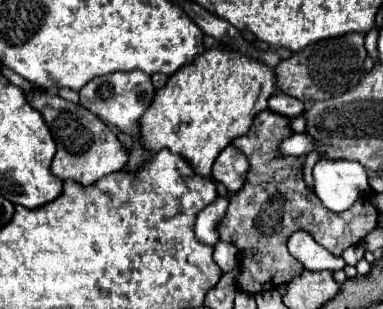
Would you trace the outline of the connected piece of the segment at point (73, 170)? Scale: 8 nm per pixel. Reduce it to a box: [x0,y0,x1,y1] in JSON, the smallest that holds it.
[28,93,128,185]

